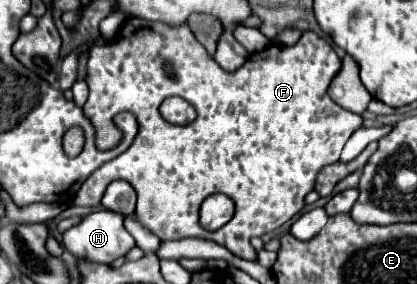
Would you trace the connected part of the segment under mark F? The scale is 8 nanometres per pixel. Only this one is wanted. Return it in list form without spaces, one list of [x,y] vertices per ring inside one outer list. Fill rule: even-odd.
[[[129,17],[115,41],[89,49],[89,99],[83,111],[89,115],[91,123],[97,129],[97,147],[101,149],[117,145],[119,137],[117,127],[113,125],[113,117],[121,111],[129,111],[137,117],[139,133],[133,145],[123,155],[109,163],[103,163],[93,175],[89,175],[89,179],[85,179],[73,199],[73,205],[99,207],[107,185],[111,181],[123,179],[129,181],[137,191],[135,219],[151,229],[161,241],[185,237],[207,239],[227,247],[231,253],[243,259],[255,261],[255,251],[249,239],[275,231],[291,217],[295,217],[303,209],[303,199],[313,189],[319,169],[339,161],[345,141],[355,129],[361,127],[361,115],[341,109],[327,95],[327,87],[339,67],[341,59],[331,49],[331,45],[319,35],[307,31],[293,47],[283,45],[281,49],[273,43],[261,53],[249,55],[245,65],[241,65],[235,73],[225,73],[197,41],[187,21],[181,25],[169,25],[147,21],[141,17]],[[167,65],[171,65],[173,73],[167,73]],[[175,95],[183,97],[195,107],[197,119],[193,123],[179,127],[167,123],[161,117],[161,101]],[[157,171],[181,171],[181,175],[157,175]],[[213,193],[231,197],[235,203],[235,215],[227,225],[223,225],[223,229],[207,231],[199,225],[199,207]]]

